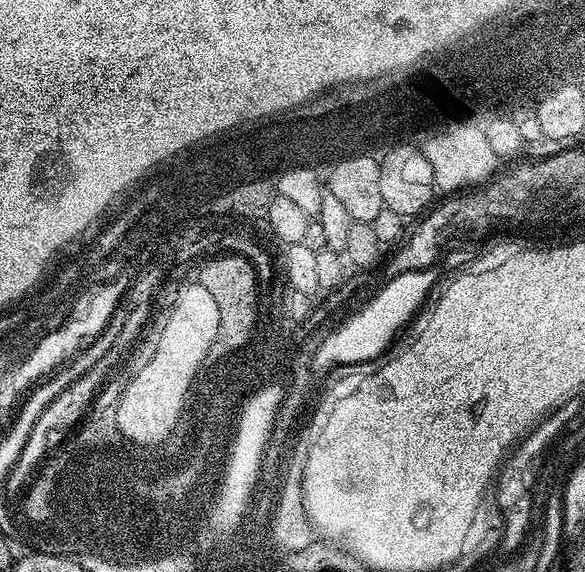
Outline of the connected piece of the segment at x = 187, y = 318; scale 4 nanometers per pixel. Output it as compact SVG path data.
M196 288L181 293L183 299L174 303L174 313L167 321L167 334L156 337L157 350L150 354L141 376L119 392L127 402L121 404L121 428L139 442L151 442L169 432L169 424L173 424L177 408L181 408L179 400L186 392L185 384L193 377L193 367L200 362L203 349L208 347L218 328L219 306L210 292L200 292Z

